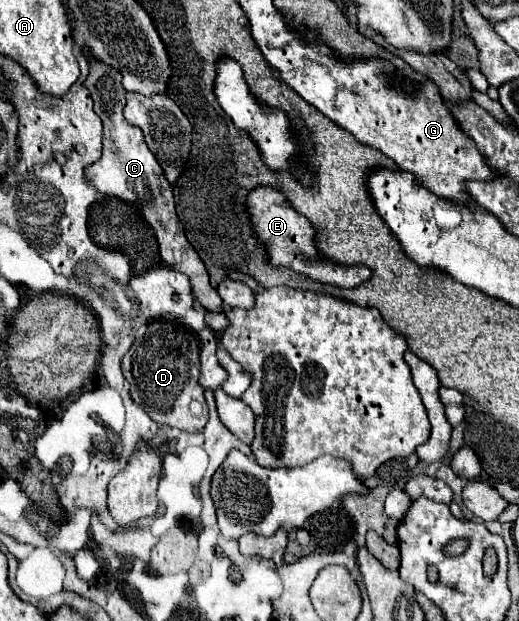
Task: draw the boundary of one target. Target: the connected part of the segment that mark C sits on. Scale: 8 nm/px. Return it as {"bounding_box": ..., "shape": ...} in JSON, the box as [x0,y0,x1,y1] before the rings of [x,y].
{"bounding_box":[85,58,223,310],"shape":[[[89,58],[89,64],[91,64],[91,72],[85,80],[85,86],[91,92],[91,98],[95,102],[95,112],[99,114],[99,118],[103,122],[103,156],[93,166],[87,168],[87,176],[91,178],[91,182],[103,196],[115,196],[115,198],[123,198],[127,202],[139,204],[143,218],[149,222],[149,226],[155,232],[161,260],[169,268],[189,276],[191,294],[195,296],[195,300],[199,300],[203,304],[203,308],[223,310],[223,302],[221,302],[217,290],[211,288],[209,274],[207,274],[203,262],[199,260],[197,252],[191,248],[191,244],[187,242],[187,238],[179,226],[179,220],[175,214],[173,190],[171,190],[159,162],[147,148],[145,140],[143,140],[143,132],[139,128],[131,126],[123,118],[125,90],[121,86],[119,72],[115,72],[113,68],[109,68],[93,58]]]}

